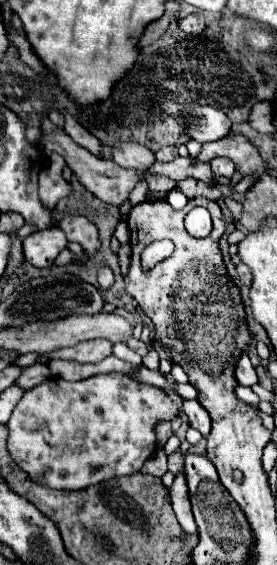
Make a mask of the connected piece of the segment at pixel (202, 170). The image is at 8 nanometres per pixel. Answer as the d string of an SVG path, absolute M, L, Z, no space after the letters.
M175 158L173 162L155 162L153 168L149 168L147 172L159 174L159 176L167 176L173 180L185 180L185 178L197 178L209 186L215 186L215 178L211 172L209 164L201 164L201 162L193 162L191 158Z

